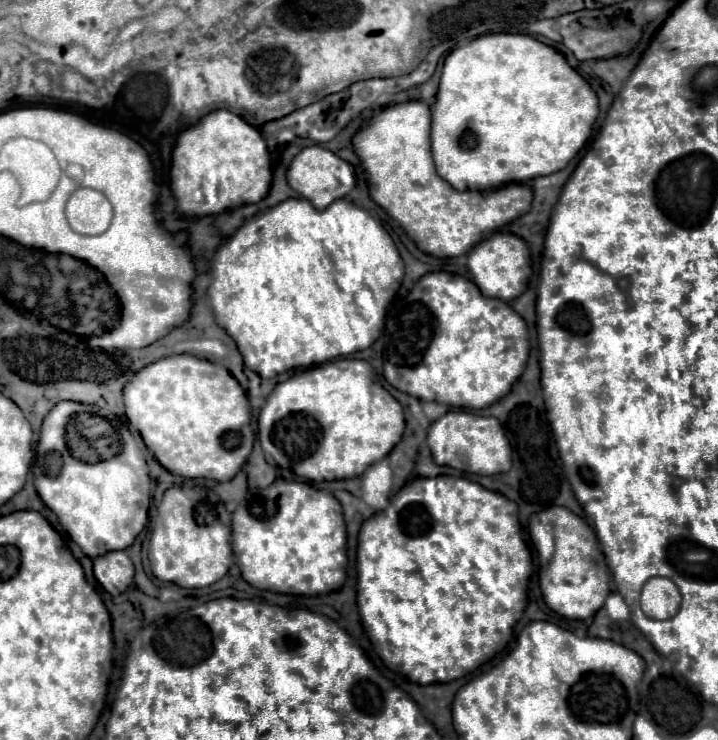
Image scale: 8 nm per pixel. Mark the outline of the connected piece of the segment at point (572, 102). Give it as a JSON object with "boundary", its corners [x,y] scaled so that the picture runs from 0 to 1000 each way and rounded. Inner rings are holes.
{"boundary":[[[684,45],[653,55],[620,77],[614,126],[609,126],[600,153],[600,199],[609,234],[636,258],[678,258],[712,245],[740,245],[790,226],[820,188],[834,155],[834,139],[823,115],[767,61],[737,47]]]}

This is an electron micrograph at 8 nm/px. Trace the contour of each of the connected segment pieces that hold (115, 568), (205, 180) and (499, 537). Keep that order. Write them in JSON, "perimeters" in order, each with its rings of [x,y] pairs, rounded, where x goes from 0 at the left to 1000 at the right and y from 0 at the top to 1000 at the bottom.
{"perimeters":[[[[155,745],[149,750],[141,750],[130,755],[130,764],[135,785],[155,804],[171,801],[185,788],[188,766],[174,745]]],[[[305,147],[280,161],[280,166],[263,172],[249,182],[249,191],[241,201],[241,223],[238,223],[238,255],[247,266],[247,285],[258,291],[294,291],[308,288],[313,282],[327,282],[344,274],[361,274],[372,266],[380,245],[377,226],[377,201],[369,193],[369,185],[361,174],[350,172],[333,155]]],[[[611,642],[603,647],[581,645],[581,647],[570,650],[556,666],[550,666],[545,672],[545,680],[536,691],[522,693],[503,709],[497,742],[500,742],[497,745],[497,774],[500,774],[497,818],[503,826],[506,850],[508,850],[511,861],[517,864],[522,882],[531,888],[536,900],[584,926],[623,923],[623,920],[639,918],[639,915],[656,909],[659,904],[664,904],[670,896],[684,891],[689,882],[695,882],[709,869],[720,836],[728,831],[734,815],[741,809],[758,812],[751,788],[738,788],[747,768],[742,764],[740,743],[726,726],[720,682],[714,677],[709,677],[703,669],[681,664],[681,661],[670,658],[667,653],[659,653],[645,645]]]]}

